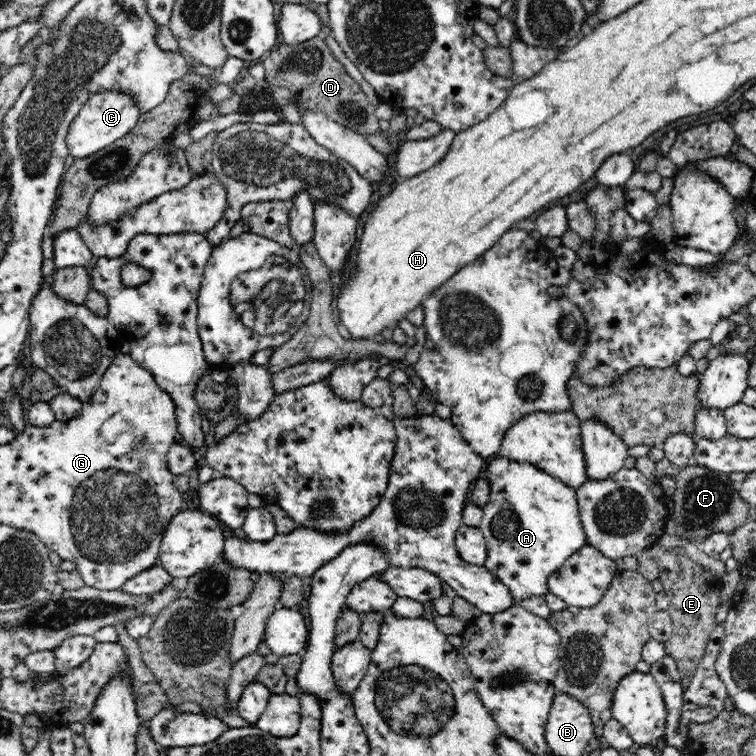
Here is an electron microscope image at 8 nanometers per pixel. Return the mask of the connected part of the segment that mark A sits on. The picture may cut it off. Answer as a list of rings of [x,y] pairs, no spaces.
[[[495,456],[487,461],[484,473],[488,475],[488,483],[490,483],[490,500],[488,504],[482,508],[483,519],[479,524],[479,530],[483,533],[487,543],[487,558],[484,562],[484,566],[492,573],[494,576],[498,577],[502,583],[510,589],[510,595],[512,595],[515,605],[522,604],[526,598],[529,596],[541,596],[543,597],[549,592],[547,587],[547,580],[554,571],[560,568],[566,559],[569,559],[574,553],[578,552],[582,546],[587,545],[587,537],[585,536],[585,531],[583,530],[583,524],[580,519],[579,505],[577,500],[577,495],[575,488],[571,488],[566,484],[563,484],[559,479],[554,479],[550,474],[547,474],[542,469],[533,466],[528,463],[516,463],[516,461],[508,457]]]

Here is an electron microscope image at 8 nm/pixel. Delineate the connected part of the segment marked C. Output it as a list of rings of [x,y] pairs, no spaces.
[[[108,90],[108,92],[90,95],[86,104],[82,105],[78,116],[70,124],[65,138],[70,156],[75,159],[86,158],[110,146],[115,140],[121,139],[132,131],[132,128],[138,124],[141,114],[141,108],[138,108],[129,94]]]

